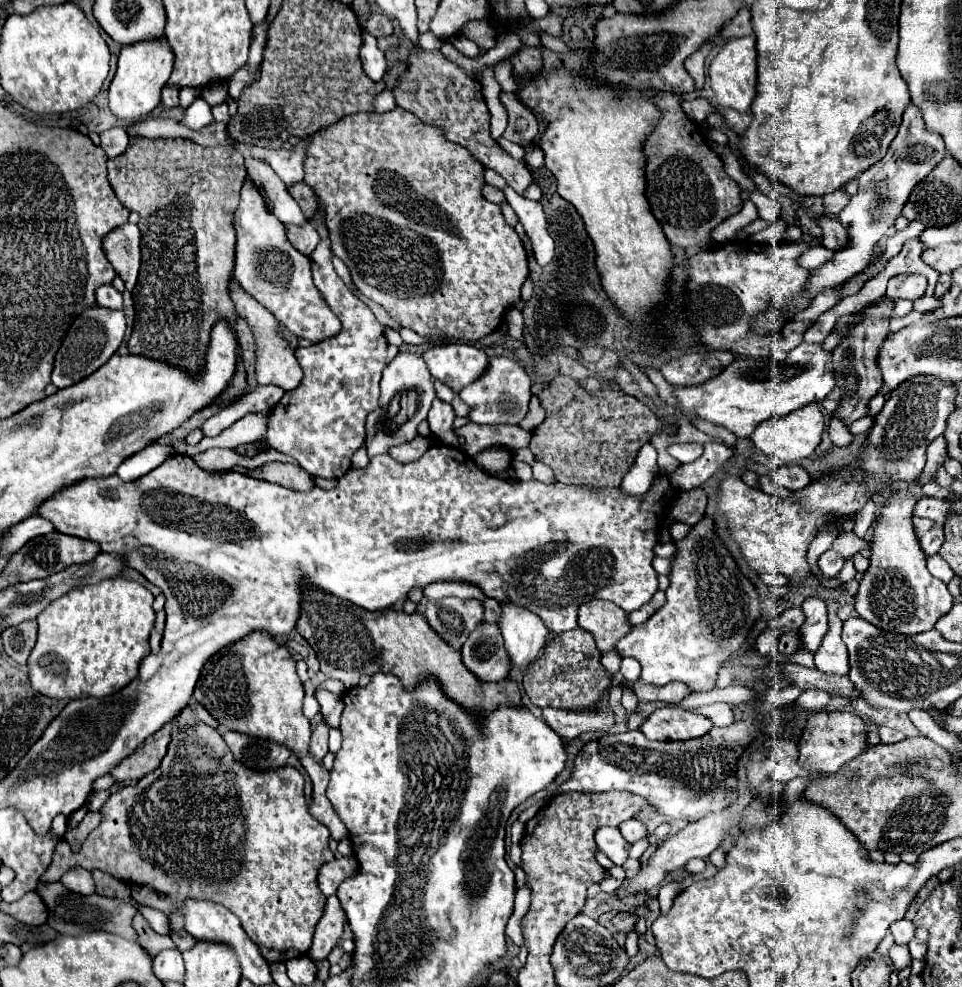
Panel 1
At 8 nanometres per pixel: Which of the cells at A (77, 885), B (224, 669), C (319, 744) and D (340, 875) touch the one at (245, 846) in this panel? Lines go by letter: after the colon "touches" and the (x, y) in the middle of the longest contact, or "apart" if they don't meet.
A: touches (74, 866)
B: touches (318, 821)
C: apart
D: touches (317, 875)

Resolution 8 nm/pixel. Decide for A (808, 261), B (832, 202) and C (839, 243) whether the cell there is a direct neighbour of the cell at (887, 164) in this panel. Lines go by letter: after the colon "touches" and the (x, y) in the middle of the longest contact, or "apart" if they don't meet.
A: touches (824, 262)
B: touches (843, 208)
C: touches (848, 235)

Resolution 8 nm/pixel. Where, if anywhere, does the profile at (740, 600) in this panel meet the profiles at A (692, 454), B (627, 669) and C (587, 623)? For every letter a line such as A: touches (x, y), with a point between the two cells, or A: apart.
A: apart
B: touches (638, 661)
C: touches (621, 637)

